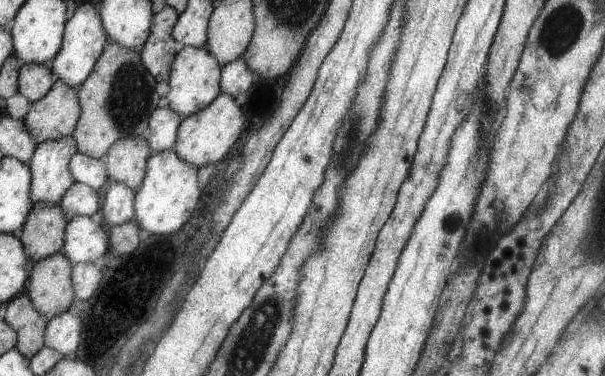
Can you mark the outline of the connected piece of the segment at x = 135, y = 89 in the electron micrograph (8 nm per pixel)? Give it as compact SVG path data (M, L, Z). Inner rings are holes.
M114 40L110 41L92 75L78 88L81 119L72 135L79 151L93 158L104 158L118 140L146 136L154 109L160 107L154 78L141 60L139 49L128 49Z

